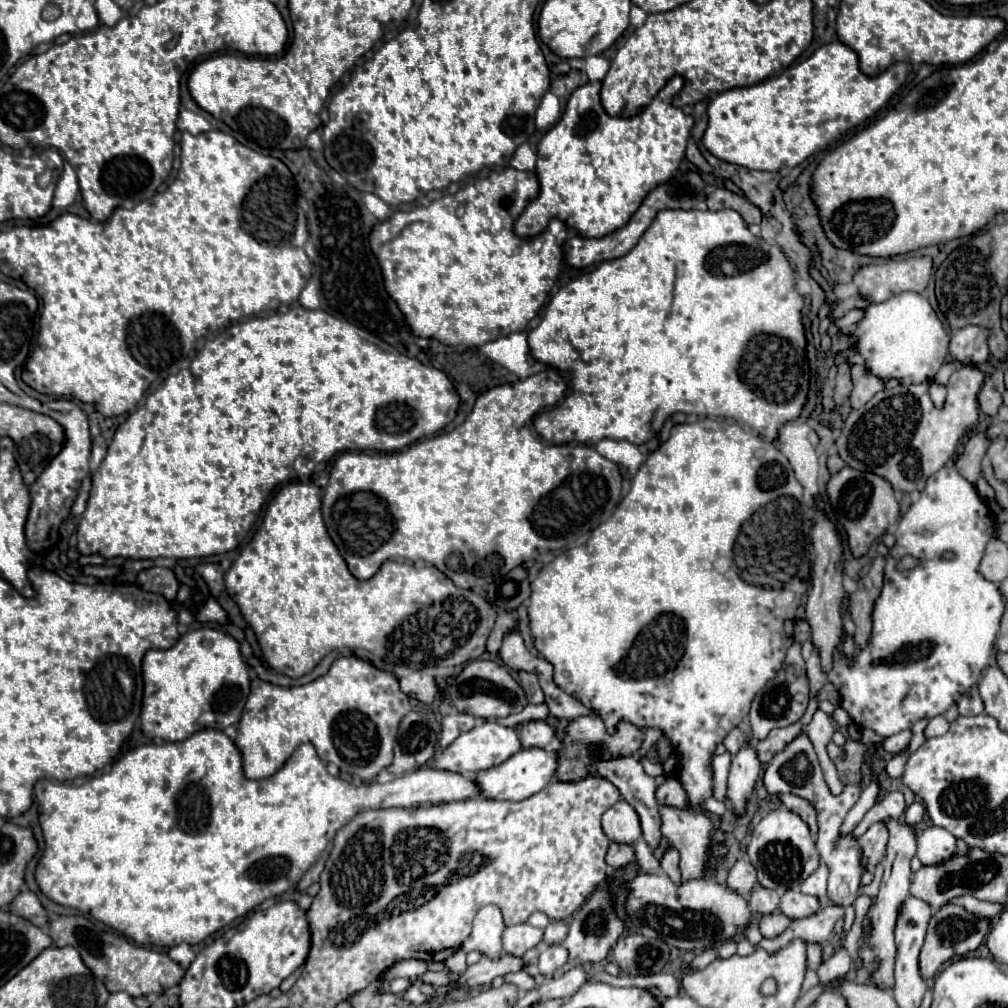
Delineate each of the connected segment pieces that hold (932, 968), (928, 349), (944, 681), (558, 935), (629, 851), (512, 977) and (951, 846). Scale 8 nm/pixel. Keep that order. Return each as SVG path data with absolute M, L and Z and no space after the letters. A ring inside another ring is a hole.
M946 904L942 906L928 924L928 934L924 940L924 946L920 950L920 974L922 978L934 978L936 972L944 962L948 962L952 956L964 956L980 946L984 936L988 934L990 920L978 920L970 912L966 912L962 906Z
M902 292L886 302L864 308L864 318L854 330L854 350L862 354L870 374L882 380L900 380L902 384L932 382L948 356L950 336L936 318L930 302L916 292Z
M944 466L942 470L938 470L936 474L932 474L926 482L926 488L920 494L920 500L916 504L910 506L910 510L900 518L898 528L896 528L896 546L890 550L890 554L886 556L886 576L884 576L884 588L880 598L874 604L874 614L872 614L872 638L868 642L868 646L864 650L858 650L854 664L848 664L848 660L836 652L834 654L834 666L828 672L828 680L838 688L840 692L840 706L852 716L852 720L860 726L860 728L870 728L876 734L880 734L882 738L888 738L892 734L898 734L906 728L912 728L914 722L922 720L922 718L934 718L938 714L944 714L950 706L954 706L958 702L958 698L974 684L978 684L982 672L988 666L988 660L994 652L994 638L996 632L1000 630L1000 618L1004 614L1004 598L998 590L998 586L994 586L992 582L986 582L986 578L982 578L982 574L978 574L978 562L982 560L982 550L986 546L986 542L994 536L994 518L986 506L986 502L978 496L974 484L966 482L958 470L954 466ZM904 556L914 556L918 558L918 566L910 568L910 570L898 570L898 562Z
M550 922L550 924L544 928L542 942L544 942L544 944L560 944L562 938L566 938L566 930L568 930L568 926L566 926L564 922Z
M616 842L608 846L606 852L606 864L612 868L624 868L630 862L634 862L634 848L632 846L618 846Z
M524 972L506 974L506 976L504 976L504 980L506 980L506 982L510 982L510 984L516 984L522 992L528 992L528 990L532 990L532 988L534 988L534 978L532 978L532 976L528 976L528 974L524 974Z
M926 826L922 836L918 836L918 852L916 856L920 858L922 866L934 866L950 860L954 854L958 854L956 848L956 838L938 828L938 826Z

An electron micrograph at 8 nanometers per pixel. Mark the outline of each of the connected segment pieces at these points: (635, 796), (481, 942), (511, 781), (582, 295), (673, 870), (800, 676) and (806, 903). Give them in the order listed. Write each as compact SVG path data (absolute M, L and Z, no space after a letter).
M630 756L630 758L614 758L610 762L596 762L596 770L602 778L606 778L608 782L612 782L620 794L622 794L622 800L626 800L638 814L640 818L640 826L642 826L642 836L644 840L648 842L648 846L652 850L658 848L660 840L662 840L662 832L660 832L660 826L662 826L662 820L660 820L660 812L658 812L658 802L654 798L654 790L656 790L656 782L652 776L648 776L640 764L640 760L636 756Z
M484 906L472 924L470 936L460 947L465 953L477 950L484 956L498 960L502 956L502 932L504 932L502 912L498 906Z
M530 748L530 750L520 750L518 754L510 756L500 766L494 766L494 768L478 772L474 776L474 782L476 782L478 790L480 790L480 794L486 796L486 798L520 802L520 800L530 798L532 794L540 792L550 782L552 776L554 776L554 752Z
M662 210L662 212L656 214L654 222L650 224L650 228L642 234L642 238L638 240L638 244L628 254L598 264L594 270L570 280L556 294L553 294L540 324L534 330L528 332L528 346L530 346L530 352L532 352L534 360L544 362L544 364L554 366L554 368L560 368L560 370L572 370L572 392L570 392L570 396L566 396L560 406L554 406L550 410L544 410L544 412L536 414L534 416L534 422L532 422L534 424L534 430L538 432L538 436L542 436L544 440L548 440L550 444L564 444L573 441L579 444L598 444L604 438L610 438L610 440L628 440L632 444L644 444L644 442L648 442L650 436L654 436L654 434L660 432L660 428L662 428L662 424L664 424L664 420L668 416L672 416L674 412L686 412L686 414L696 414L696 416L726 416L726 418L734 418L736 422L742 422L748 428L756 430L762 438L772 440L776 436L776 432L778 432L780 426L784 426L786 422L796 420L800 416L800 412L804 408L804 402L806 402L806 394L808 394L808 372L810 370L808 370L808 360L806 360L806 336L804 336L804 324L802 324L802 314L800 314L802 306L804 306L804 300L794 290L794 268L788 262L788 258L784 254L782 256L778 254L778 256L772 258L772 252L768 252L766 242L760 240L760 238L756 238L756 236L752 236L752 232L748 230L746 222L742 220L742 216L738 212L734 212L734 210L716 210L716 212L710 212L710 210L706 210L706 212L700 212L700 210Z
M670 848L670 850L664 854L660 866L662 866L662 870L670 876L670 880L672 880L674 884L682 884L680 870L678 870L678 852L676 852L674 848Z
M794 642L794 646L790 646L790 650L786 654L786 660L782 664L782 670L776 674L774 682L768 682L762 688L762 692L756 694L756 698L752 702L752 708L750 708L750 726L752 726L754 738L762 740L762 738L766 738L770 734L770 730L794 724L804 714L806 706L808 706L806 664L804 664L804 658L800 654L800 644Z
M790 888L790 890L780 898L780 910L782 910L788 918L792 918L792 920L812 916L818 908L820 908L818 898L808 896L808 894L802 894L800 890L794 890L794 888Z

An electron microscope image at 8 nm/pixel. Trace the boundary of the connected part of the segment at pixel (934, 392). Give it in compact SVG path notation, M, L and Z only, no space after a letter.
M932 382L932 386L930 386L930 398L932 398L932 402L934 402L936 408L942 408L944 400L946 400L946 388Z

